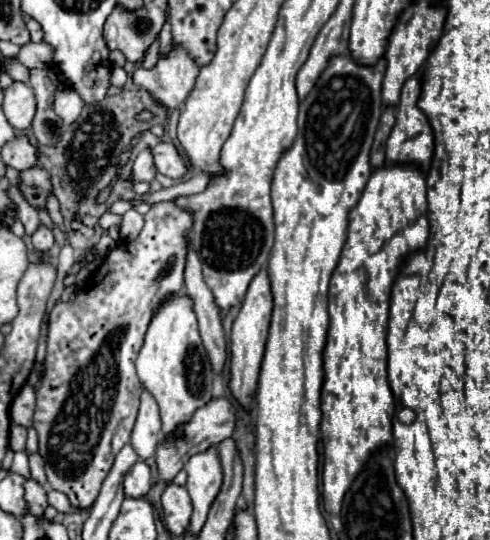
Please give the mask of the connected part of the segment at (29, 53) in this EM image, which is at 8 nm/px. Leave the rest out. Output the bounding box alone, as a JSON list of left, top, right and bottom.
[20,43,52,67]

